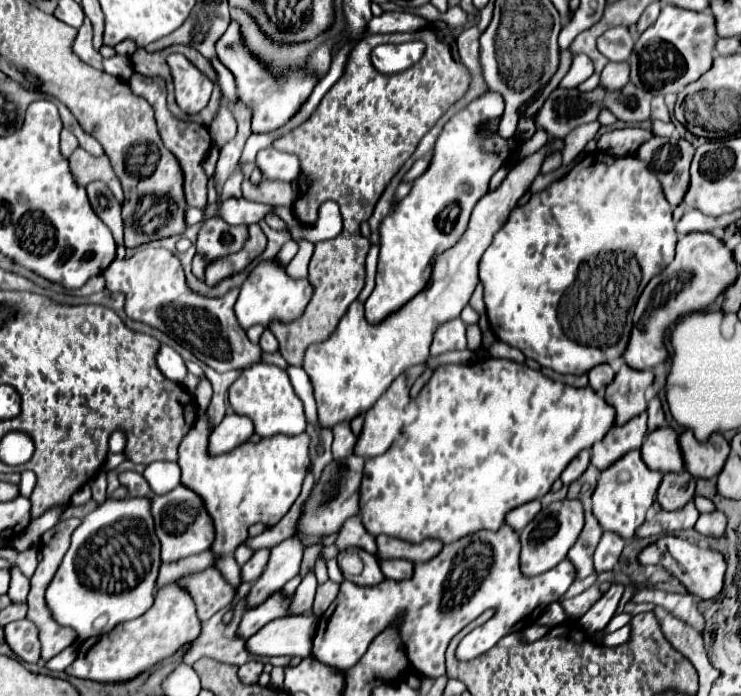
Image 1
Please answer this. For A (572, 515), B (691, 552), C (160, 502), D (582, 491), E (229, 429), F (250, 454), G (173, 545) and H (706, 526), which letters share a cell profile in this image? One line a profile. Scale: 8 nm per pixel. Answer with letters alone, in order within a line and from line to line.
A
B
C G
D
E
F
H

